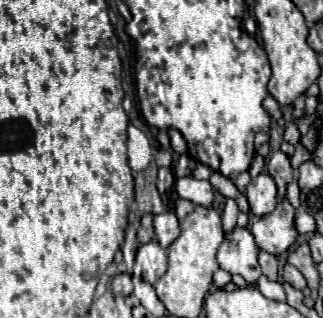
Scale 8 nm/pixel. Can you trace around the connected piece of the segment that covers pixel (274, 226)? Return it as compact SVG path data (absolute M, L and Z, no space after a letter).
M278 201L276 209L270 215L264 215L250 225L250 231L262 251L268 251L272 255L286 253L286 249L298 237L294 229L294 209L290 201Z

